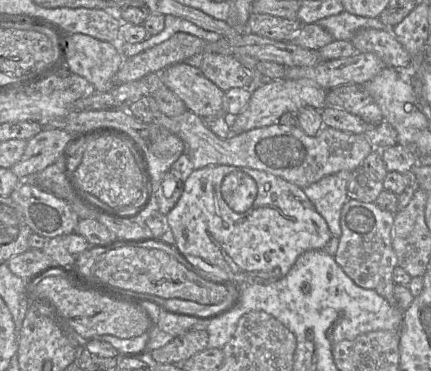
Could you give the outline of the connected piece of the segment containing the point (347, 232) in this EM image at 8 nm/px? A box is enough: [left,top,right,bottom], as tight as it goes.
[335,199,398,308]

